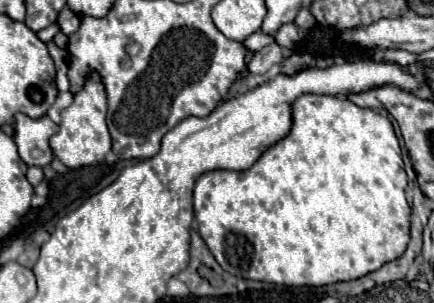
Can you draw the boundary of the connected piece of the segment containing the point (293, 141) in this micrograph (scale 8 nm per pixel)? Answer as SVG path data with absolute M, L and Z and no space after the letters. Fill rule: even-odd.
M302 95L292 103L292 129L290 133L278 141L274 147L270 147L258 163L248 171L210 171L204 173L194 187L194 215L198 223L198 232L202 235L204 243L216 257L218 265L228 271L230 275L254 279L254 281L266 281L274 285L286 285L286 287L324 287L340 281L352 281L360 279L372 271L378 271L382 265L398 259L410 241L410 205L406 201L406 187L408 177L402 163L402 153L398 139L394 135L394 127L388 117L380 115L374 109L362 109L354 105L350 99L340 99L332 95ZM232 247L232 265L226 257L226 251Z

